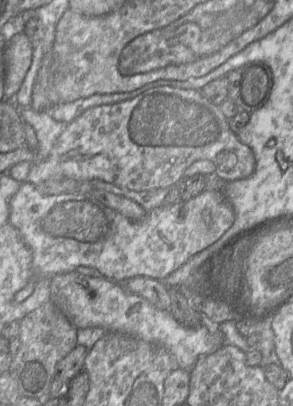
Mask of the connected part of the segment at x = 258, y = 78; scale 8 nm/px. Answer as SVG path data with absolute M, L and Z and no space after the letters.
M251 62L240 68L230 71L226 76L229 82L228 98L248 113L252 113L261 108L269 99L273 77L268 67L261 62Z

